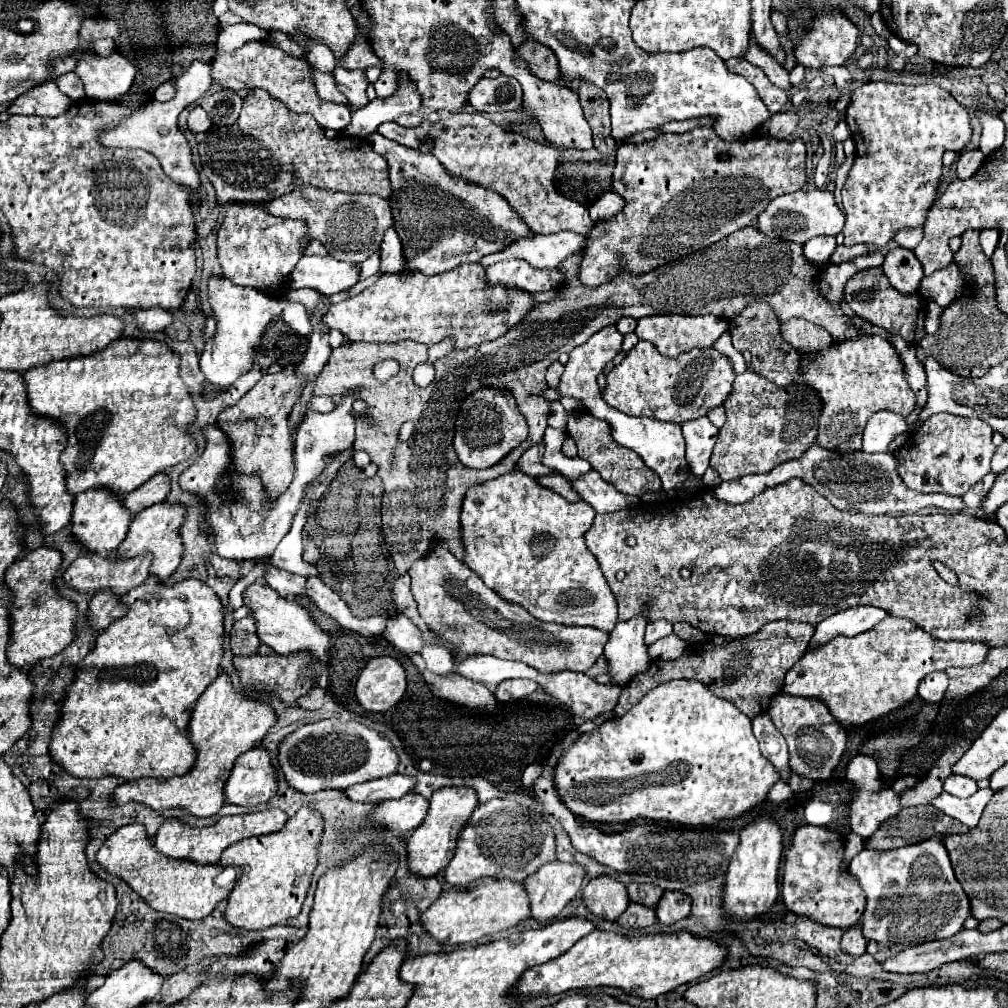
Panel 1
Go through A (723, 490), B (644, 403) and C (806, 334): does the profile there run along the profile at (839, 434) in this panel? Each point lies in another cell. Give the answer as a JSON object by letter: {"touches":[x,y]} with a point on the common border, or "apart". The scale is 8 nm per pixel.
{"A":{"touches":[836,452]},"B":"apart","C":{"touches":[817,349]}}

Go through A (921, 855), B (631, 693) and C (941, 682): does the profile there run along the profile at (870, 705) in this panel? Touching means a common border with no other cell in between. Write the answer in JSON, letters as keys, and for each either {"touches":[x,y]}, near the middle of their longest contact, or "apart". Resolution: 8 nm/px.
{"A":"apart","B":{"touches":[793,666]},"C":{"touches":[925,676]}}

